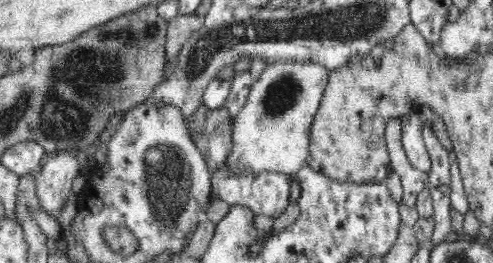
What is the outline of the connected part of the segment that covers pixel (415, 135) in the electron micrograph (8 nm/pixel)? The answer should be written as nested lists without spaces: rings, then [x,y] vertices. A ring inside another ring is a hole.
[[[418,111],[410,112],[401,121],[401,139],[407,160],[422,175],[428,175],[431,170],[431,158],[420,130],[421,123]]]

